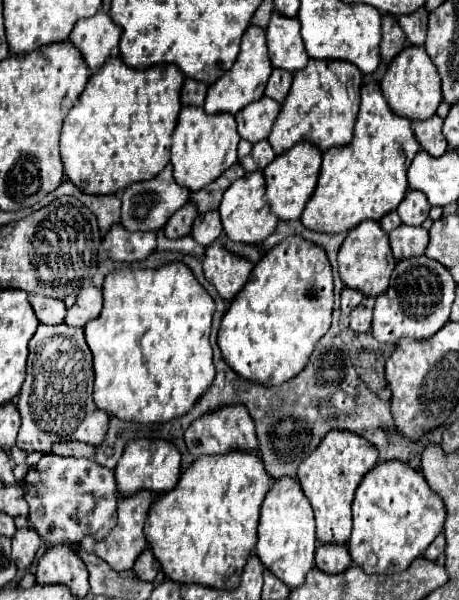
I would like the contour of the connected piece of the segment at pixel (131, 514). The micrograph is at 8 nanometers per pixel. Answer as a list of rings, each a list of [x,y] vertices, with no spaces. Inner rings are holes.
[[[141,491],[141,493],[137,493],[135,497],[129,497],[129,499],[119,499],[119,523],[109,533],[109,539],[97,543],[95,539],[85,537],[81,541],[81,547],[87,553],[93,553],[93,555],[101,557],[103,561],[107,561],[111,565],[111,569],[117,571],[117,573],[131,569],[135,559],[139,557],[139,553],[143,553],[143,549],[147,549],[147,541],[145,541],[145,535],[143,535],[143,523],[147,519],[151,503],[153,503],[153,497],[151,497],[149,491]]]

